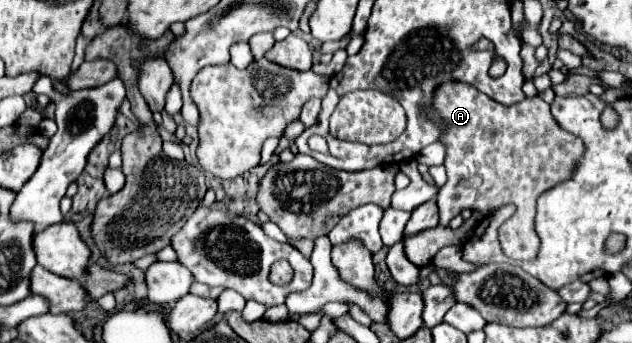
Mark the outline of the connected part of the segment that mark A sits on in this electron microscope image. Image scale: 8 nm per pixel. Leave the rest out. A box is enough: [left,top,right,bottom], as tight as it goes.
[422,82,584,260]

